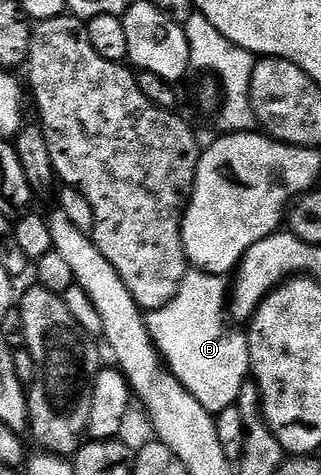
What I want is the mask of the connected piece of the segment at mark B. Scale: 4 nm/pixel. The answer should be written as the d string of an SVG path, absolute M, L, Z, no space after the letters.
M189 271L178 294L166 306L147 313L148 329L160 355L180 382L202 402L210 413L233 407L239 401L242 386L252 371L248 337L236 328L224 325L229 307L230 288L225 277L209 272Z

